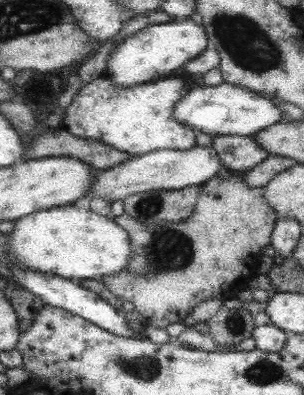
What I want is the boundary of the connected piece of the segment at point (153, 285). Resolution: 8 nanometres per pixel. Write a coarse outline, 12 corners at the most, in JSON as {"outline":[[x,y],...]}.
{"outline":[[201,185],[193,214],[120,215],[130,259],[98,281],[141,322],[247,287],[277,221],[262,187]]}

